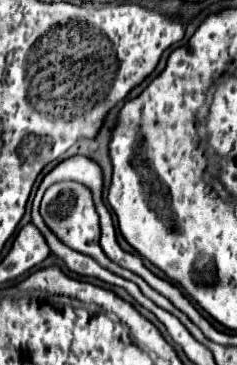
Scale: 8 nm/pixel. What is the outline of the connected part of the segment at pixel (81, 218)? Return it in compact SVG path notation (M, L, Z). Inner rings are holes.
M73 182L53 184L53 186L45 192L45 196L43 196L43 200L41 200L41 216L43 216L45 224L49 226L49 230L51 230L65 246L69 246L69 248L73 248L73 250L77 250L77 252L81 252L81 254L87 254L87 256L95 258L103 268L111 270L113 274L119 274L121 278L127 278L127 280L135 282L135 284L141 288L141 292L143 292L149 300L153 300L157 306L163 306L163 302L169 302L165 296L161 296L161 294L155 292L153 288L145 288L145 280L141 280L137 274L133 274L133 272L129 272L129 270L125 270L125 268L113 264L113 262L105 256L105 252L103 252L101 246L99 246L99 216L97 216L95 206L93 206L91 192L89 192L83 184L73 184Z

